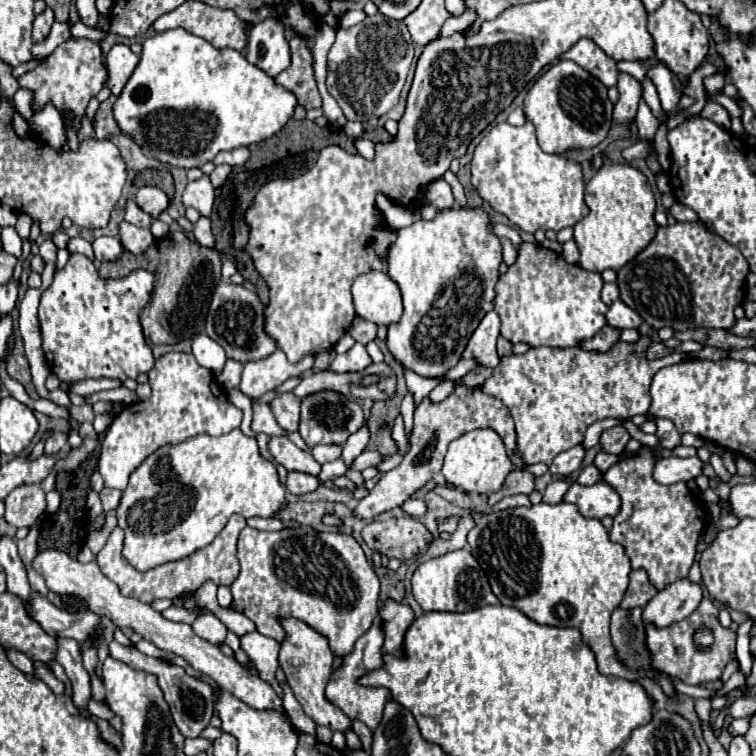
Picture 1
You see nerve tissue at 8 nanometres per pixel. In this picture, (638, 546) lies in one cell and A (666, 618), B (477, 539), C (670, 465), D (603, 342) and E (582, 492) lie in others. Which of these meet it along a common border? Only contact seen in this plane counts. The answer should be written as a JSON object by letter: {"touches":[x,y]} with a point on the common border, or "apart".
{"A":{"touches":[672,581]},"B":{"touches":[624,549]},"C":{"touches":[662,483]},"D":"apart","E":{"touches":[617,493]}}

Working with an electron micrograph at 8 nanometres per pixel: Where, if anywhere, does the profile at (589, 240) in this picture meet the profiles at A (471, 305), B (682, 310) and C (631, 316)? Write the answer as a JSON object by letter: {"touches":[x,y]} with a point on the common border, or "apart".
{"A":"apart","B":{"touches":[640,251]},"C":"apart"}

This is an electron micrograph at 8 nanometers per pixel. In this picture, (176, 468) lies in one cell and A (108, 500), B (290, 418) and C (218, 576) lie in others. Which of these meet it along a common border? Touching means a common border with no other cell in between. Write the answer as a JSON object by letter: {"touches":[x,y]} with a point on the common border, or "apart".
{"A":{"touches":[119,500]},"B":"apart","C":{"touches":[171,560]}}

